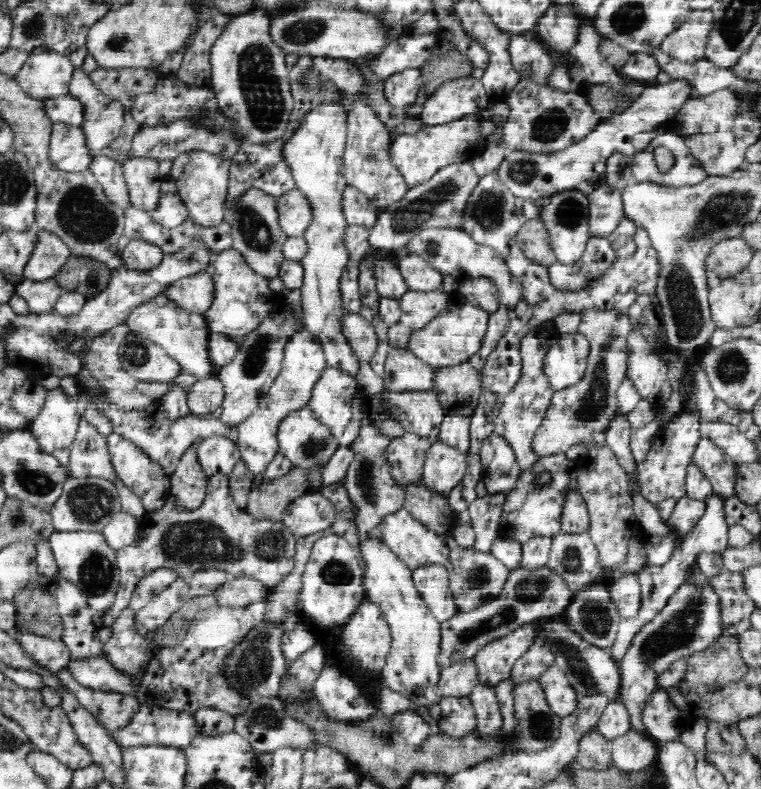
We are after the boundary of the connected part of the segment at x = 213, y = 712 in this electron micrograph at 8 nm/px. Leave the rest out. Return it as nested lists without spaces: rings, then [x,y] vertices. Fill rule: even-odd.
[[[204,707],[192,714],[197,736],[220,736],[234,731],[234,714],[220,707]]]

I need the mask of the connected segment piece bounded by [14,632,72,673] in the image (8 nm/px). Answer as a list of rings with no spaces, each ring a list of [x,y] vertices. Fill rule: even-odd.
[[[27,632],[14,633],[20,641],[34,655],[34,659],[44,663],[52,671],[60,673],[72,660],[72,650],[63,640],[50,637],[34,636]]]

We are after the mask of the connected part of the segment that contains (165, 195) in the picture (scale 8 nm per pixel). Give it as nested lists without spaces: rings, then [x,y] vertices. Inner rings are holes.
[[[166,178],[160,187],[162,187],[160,208],[151,215],[152,219],[168,229],[182,226],[191,216],[186,203],[178,193],[176,183],[172,178]]]

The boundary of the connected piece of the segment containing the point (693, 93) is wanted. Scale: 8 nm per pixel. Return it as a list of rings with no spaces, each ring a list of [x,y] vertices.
[[[676,79],[670,82],[644,84],[640,96],[635,102],[624,109],[622,114],[615,115],[603,122],[584,140],[570,146],[565,152],[556,154],[528,154],[527,152],[509,152],[499,164],[497,173],[499,179],[518,198],[537,199],[552,196],[557,192],[575,190],[580,194],[590,194],[604,185],[604,169],[606,158],[613,152],[623,152],[633,155],[636,151],[631,142],[634,134],[651,131],[666,124],[686,104],[698,98],[698,85],[692,79]]]

